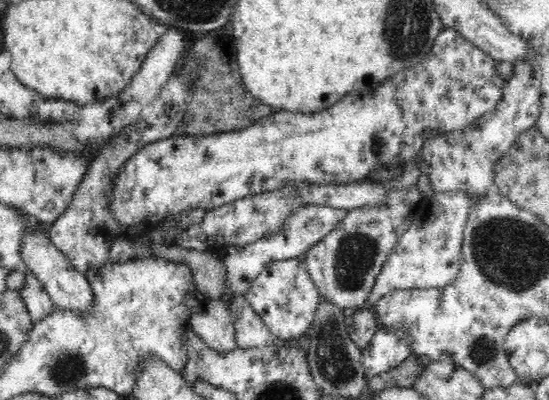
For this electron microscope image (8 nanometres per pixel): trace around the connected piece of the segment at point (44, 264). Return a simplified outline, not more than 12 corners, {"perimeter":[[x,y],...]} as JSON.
{"perimeter":[[27,218],[18,256],[60,309],[90,307],[90,284]]}

